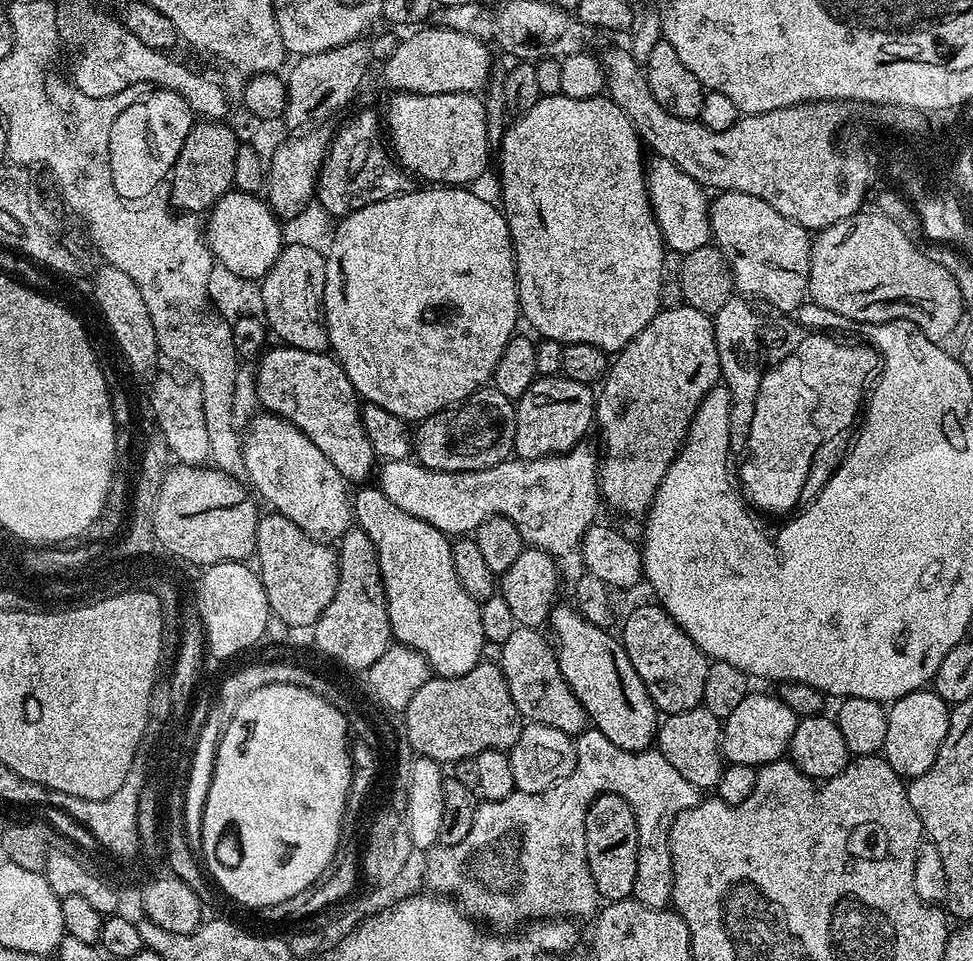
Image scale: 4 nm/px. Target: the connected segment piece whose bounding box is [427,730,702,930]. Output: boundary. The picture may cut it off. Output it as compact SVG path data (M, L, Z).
M585 730L581 732L579 736L575 737L574 743L576 746L576 765L569 776L562 778L554 787L547 788L541 792L526 794L525 792L515 791L501 800L483 801L483 803L477 807L476 813L474 814L474 826L470 826L470 834L466 834L466 838L462 838L462 842L458 842L449 848L443 846L437 847L435 851L427 857L428 869L431 871L428 885L433 893L451 897L451 899L455 901L467 915L471 916L473 920L483 922L485 925L497 924L497 926L500 927L497 929L500 930L512 930L515 929L512 928L515 924L524 926L529 922L547 920L549 918L577 918L576 916L595 917L598 911L598 897L596 887L594 886L594 878L590 878L590 870L586 862L586 830L584 829L584 823L586 822L586 814L588 813L589 806L591 806L602 793L617 792L634 810L634 818L638 826L638 834L640 835L639 899L645 901L651 908L667 908L671 905L672 855L670 854L670 834L672 833L672 824L675 822L676 816L682 814L683 811L690 810L691 807L694 807L701 801L701 789L694 787L690 782L686 782L686 778L682 778L682 774L678 774L678 770L674 770L674 766L670 766L670 762L666 762L666 758L659 750L649 750L646 752L622 750L618 746L614 746L614 742L610 742L610 738L606 738L606 734L595 730Z

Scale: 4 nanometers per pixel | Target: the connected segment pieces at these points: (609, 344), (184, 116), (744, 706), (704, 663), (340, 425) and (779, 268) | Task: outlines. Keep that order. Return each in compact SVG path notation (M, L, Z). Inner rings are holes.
M604 94L594 98L541 96L534 106L519 113L515 119L516 121L513 119L507 125L504 136L499 142L498 151L500 151L500 196L504 199L502 211L508 219L512 250L516 258L516 288L520 292L520 315L523 323L528 323L533 328L531 331L545 340L556 340L563 345L586 342L590 346L598 346L603 352L615 354L628 345L662 307L660 283L664 280L666 249L648 197L645 149L642 147L640 135L634 130L630 118L626 118L626 114L622 114L622 110L618 110L613 100L609 100Z
M152 90L134 102L134 106L124 106L122 114L114 118L114 126L110 126L110 178L114 178L114 190L124 200L147 200L160 183L169 179L174 162L182 150L182 142L186 142L186 134L190 134L194 123L194 113L190 106L178 93L163 90Z
M749 691L746 698L729 716L723 717L720 745L725 761L729 764L745 764L751 768L773 764L787 753L794 738L798 717L780 701L779 695L767 696L764 692Z
M651 603L638 605L624 620L622 643L626 654L661 713L685 712L701 707L710 661L666 609L659 603Z
M287 346L275 347L269 347L259 357L260 365L255 365L254 368L256 399L259 407L265 413L281 416L298 430L302 430L302 434L306 434L306 438L310 438L310 442L314 442L314 446L318 446L318 450L322 450L322 454L326 454L326 458L334 462L334 470L338 470L338 474L342 474L344 479L353 485L363 485L367 481L364 479L371 472L373 475L378 464L378 457L374 446L370 446L370 438L366 438L366 430L362 426L361 397L357 396L356 388L350 382L346 370L342 370L340 361L328 352L311 352Z
M722 192L710 207L712 240L732 267L735 291L753 301L765 300L772 308L785 308L788 314L795 313L808 294L813 241L809 229L778 214L770 202L754 198L754 194Z

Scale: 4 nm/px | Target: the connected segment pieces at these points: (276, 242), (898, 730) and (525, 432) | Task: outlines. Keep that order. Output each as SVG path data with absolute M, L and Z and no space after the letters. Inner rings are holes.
M229 190L207 213L206 243L207 248L213 254L215 263L226 266L226 269L230 270L231 273L238 274L242 278L259 282L270 270L270 266L274 266L280 249L284 247L286 241L281 221L276 213L269 208L267 199L250 192Z
M921 690L891 701L887 709L886 742L882 753L885 762L901 778L926 774L926 770L934 766L938 750L942 750L942 742L946 742L952 717L950 705L936 691Z
M566 375L540 376L529 386L526 394L515 401L516 433L514 452L521 460L556 456L568 452L585 439L588 427L596 419L597 393L582 382L574 382Z

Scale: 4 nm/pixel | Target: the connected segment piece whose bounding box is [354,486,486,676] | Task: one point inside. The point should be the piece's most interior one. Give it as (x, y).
(429, 612)

